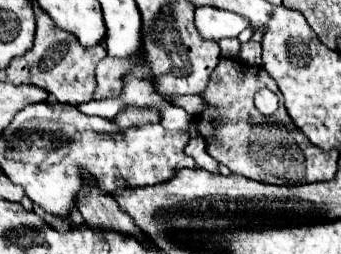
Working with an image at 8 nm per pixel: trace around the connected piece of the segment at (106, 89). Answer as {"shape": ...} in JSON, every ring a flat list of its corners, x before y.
{"shape":[[105,56,95,70,97,76,97,88,95,88,95,100,101,98,115,98,117,94,121,94,123,90,123,82,125,82,125,74,129,74,129,66,133,66,133,62,125,62,125,60,117,60,117,58,109,58]]}

